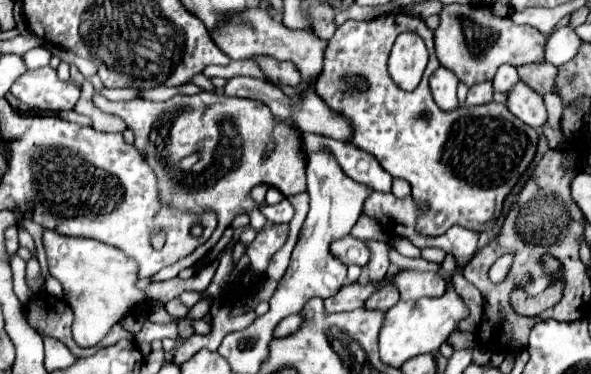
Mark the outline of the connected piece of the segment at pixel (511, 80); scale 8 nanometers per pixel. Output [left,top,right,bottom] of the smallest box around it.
[492,66,518,92]

